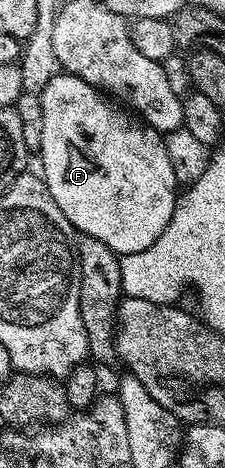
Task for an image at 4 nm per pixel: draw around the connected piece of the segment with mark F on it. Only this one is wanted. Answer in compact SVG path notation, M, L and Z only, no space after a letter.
M59 72L54 79L49 80L47 86L40 93L40 97L42 99L42 131L38 141L40 155L42 154L40 174L41 177L45 178L48 192L52 196L52 200L56 200L60 212L64 212L64 216L73 224L79 235L95 238L104 244L108 244L108 248L112 248L114 253L119 256L132 252L144 252L144 248L156 244L156 240L164 232L164 228L168 228L168 220L172 220L174 205L178 202L180 193L180 185L176 180L172 161L170 161L166 151L165 137L159 131L143 124L133 113L127 112L125 109L114 111L115 103L103 91L97 90L95 86L88 85L75 74Z

